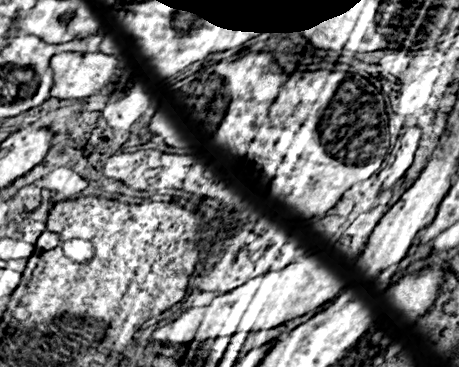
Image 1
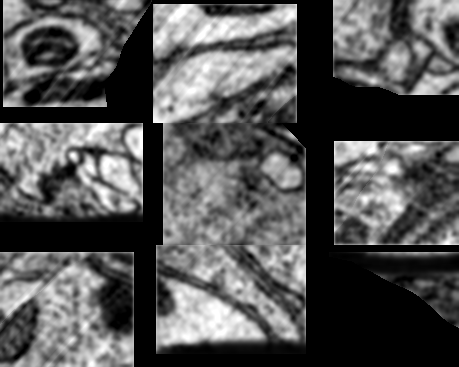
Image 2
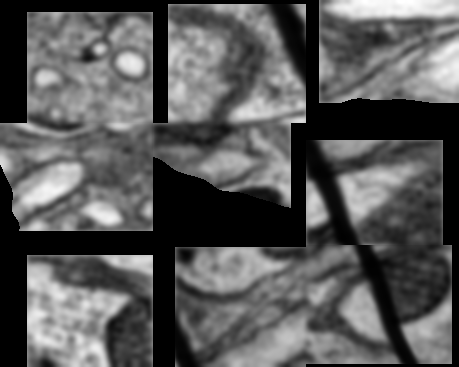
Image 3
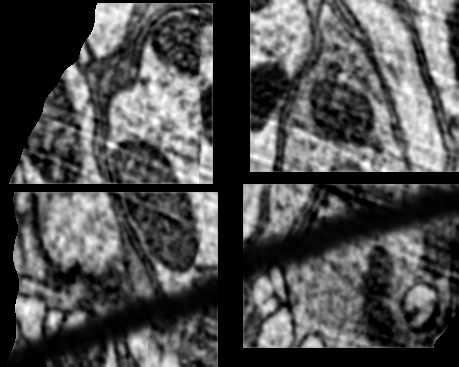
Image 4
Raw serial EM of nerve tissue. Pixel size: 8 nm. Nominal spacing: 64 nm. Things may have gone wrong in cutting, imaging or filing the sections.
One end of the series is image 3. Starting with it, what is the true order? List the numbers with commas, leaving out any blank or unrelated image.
3, 1, 4, 2

